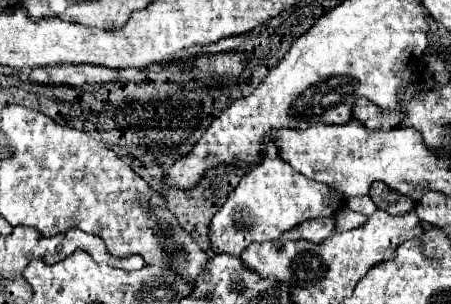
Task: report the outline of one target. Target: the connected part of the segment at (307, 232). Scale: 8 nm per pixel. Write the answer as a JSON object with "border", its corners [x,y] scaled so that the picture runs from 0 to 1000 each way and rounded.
{"border":[[[696,717],[696,724],[683,724],[683,730],[670,730],[665,743],[656,743],[652,757],[643,763],[630,763],[621,783],[616,783],[616,809],[625,809],[634,789],[683,789],[683,796],[718,796],[736,757],[741,757],[741,717]]]}

